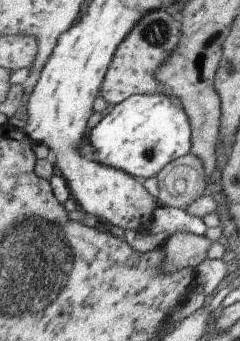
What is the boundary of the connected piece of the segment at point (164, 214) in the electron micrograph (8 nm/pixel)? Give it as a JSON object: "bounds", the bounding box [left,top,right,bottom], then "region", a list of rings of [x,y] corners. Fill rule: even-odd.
{"bounds":[151,205,206,239],"region":[[[160,205],[153,213],[151,233],[166,232],[167,239],[179,231],[204,235],[206,229],[202,218],[193,216],[181,208]]]}

